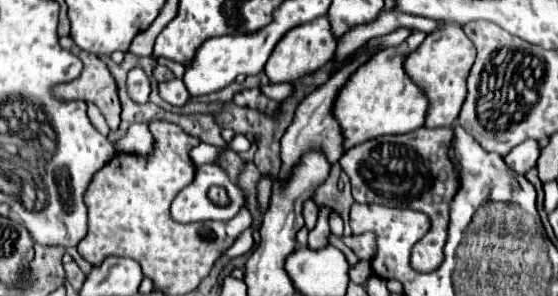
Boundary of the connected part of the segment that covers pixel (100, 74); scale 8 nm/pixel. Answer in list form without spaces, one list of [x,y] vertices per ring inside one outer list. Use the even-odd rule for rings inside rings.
[[[85,54],[83,56],[83,74],[65,84],[65,88],[55,88],[55,94],[61,100],[83,100],[93,102],[101,114],[105,116],[111,130],[119,128],[119,114],[121,114],[121,102],[117,96],[117,82],[107,70],[107,64],[101,62],[97,56]]]

